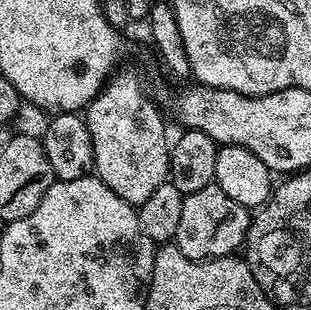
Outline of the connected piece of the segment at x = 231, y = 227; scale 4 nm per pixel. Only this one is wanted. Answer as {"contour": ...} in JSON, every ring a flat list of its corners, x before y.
{"contour":[[215,183,202,187,202,191,184,194,182,215,178,222,175,246,186,259,209,261,215,257,230,257,248,240,250,210,242,203,234,203,222,187]]}

